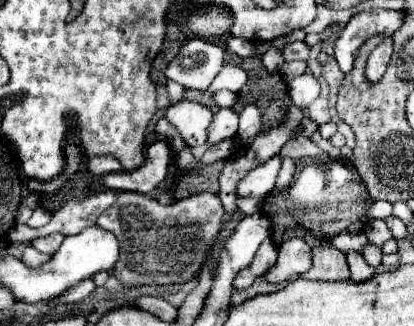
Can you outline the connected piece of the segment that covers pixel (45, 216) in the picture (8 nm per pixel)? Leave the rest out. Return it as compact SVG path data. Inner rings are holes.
M35 209L33 215L31 215L31 219L27 221L27 225L29 225L29 227L43 227L49 219L51 219L51 213L49 213L49 211L45 211L45 209Z

